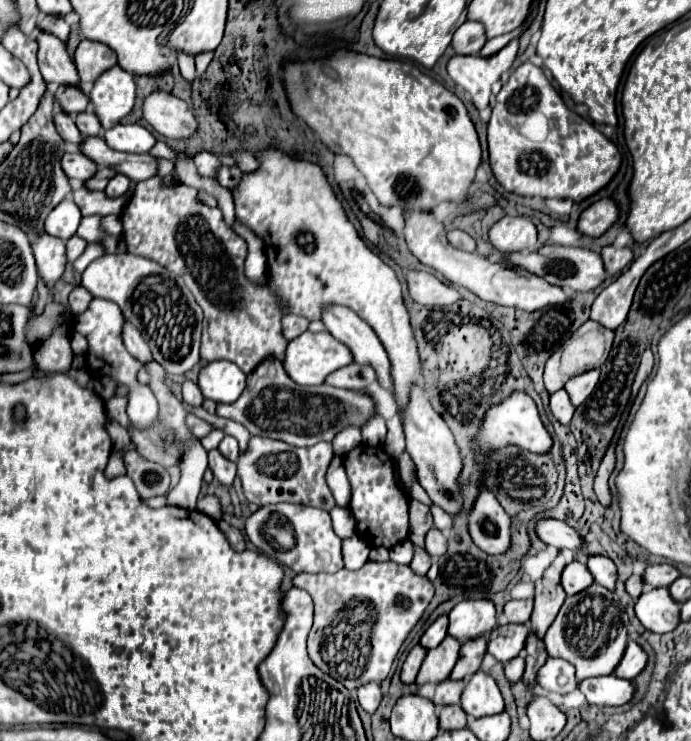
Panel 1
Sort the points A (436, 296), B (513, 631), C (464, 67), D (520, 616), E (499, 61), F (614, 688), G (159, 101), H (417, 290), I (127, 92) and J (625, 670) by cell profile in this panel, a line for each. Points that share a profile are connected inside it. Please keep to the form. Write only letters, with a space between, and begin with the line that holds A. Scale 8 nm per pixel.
A H
B
C E
D
F
G
I
J

